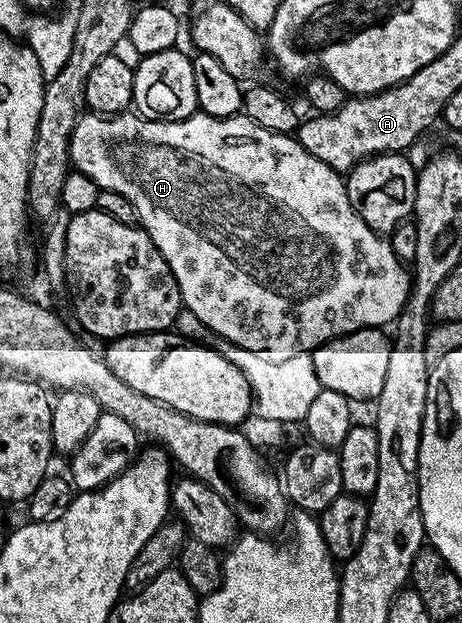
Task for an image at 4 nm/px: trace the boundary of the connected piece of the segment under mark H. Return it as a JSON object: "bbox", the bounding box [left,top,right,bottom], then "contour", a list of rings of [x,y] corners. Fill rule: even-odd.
{"bbox":[69,112,411,361],"contour":[[[85,112],[75,124],[75,132],[71,132],[69,160],[72,169],[83,172],[83,176],[91,176],[91,180],[95,180],[101,189],[119,192],[119,196],[127,196],[127,200],[131,200],[137,222],[149,233],[155,248],[159,248],[179,284],[184,309],[193,312],[209,331],[251,352],[257,352],[269,361],[288,360],[297,354],[312,352],[318,346],[356,330],[385,328],[388,322],[389,325],[396,323],[409,298],[411,274],[406,263],[395,256],[388,237],[376,234],[370,226],[363,224],[355,208],[351,208],[345,178],[327,168],[323,160],[315,160],[315,156],[311,156],[311,152],[307,152],[296,137],[267,132],[267,128],[259,128],[259,124],[250,118],[216,118],[198,112],[182,122],[153,122],[136,112],[112,116]]]}

